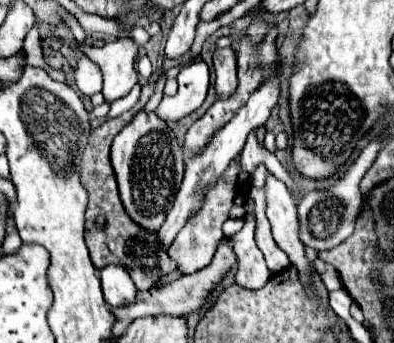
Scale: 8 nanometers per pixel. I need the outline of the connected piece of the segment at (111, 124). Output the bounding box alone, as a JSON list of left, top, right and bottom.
[80,83,176,291]

